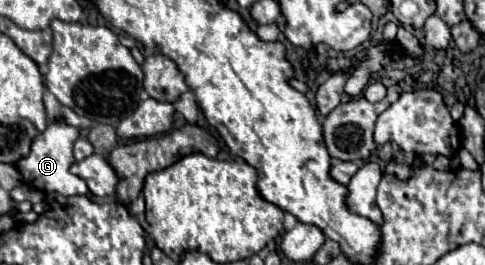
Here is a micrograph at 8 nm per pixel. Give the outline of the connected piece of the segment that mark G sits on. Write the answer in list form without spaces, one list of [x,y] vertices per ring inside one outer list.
[[[48,120],[46,130],[40,132],[32,140],[30,152],[24,158],[18,158],[18,162],[16,162],[16,168],[22,174],[22,180],[28,186],[32,186],[40,192],[56,192],[56,194],[62,194],[62,196],[74,196],[74,194],[92,196],[86,182],[80,176],[70,172],[70,166],[76,162],[74,154],[72,154],[72,148],[74,148],[74,142],[78,138],[80,138],[78,128],[74,128],[74,126],[70,126],[62,120]]]

